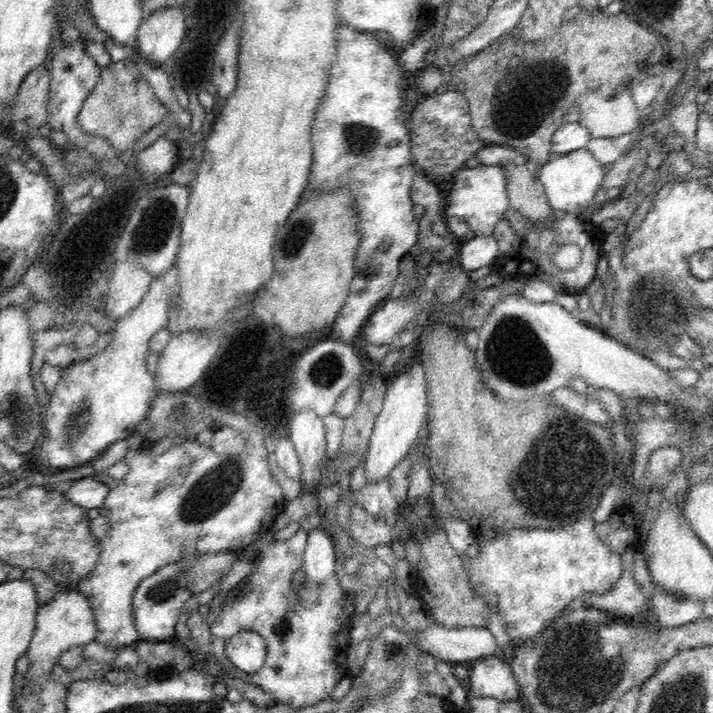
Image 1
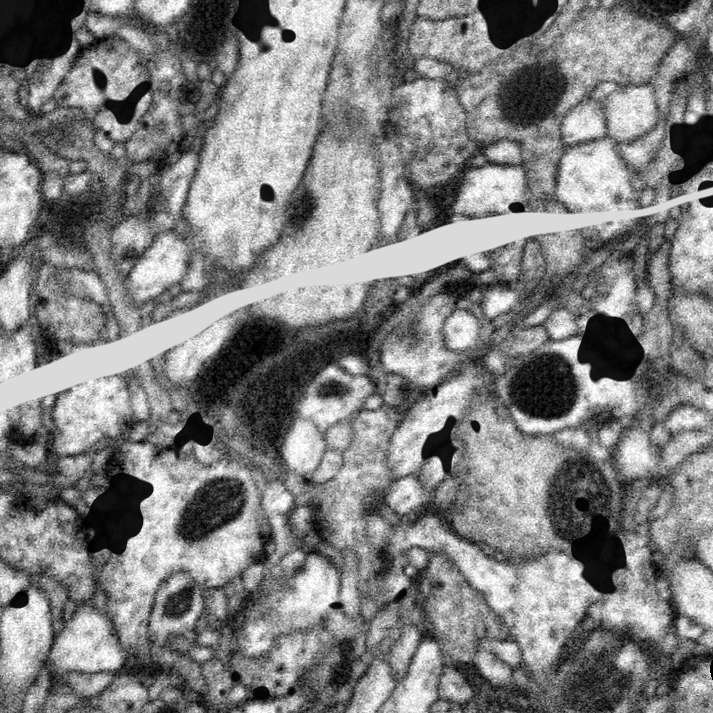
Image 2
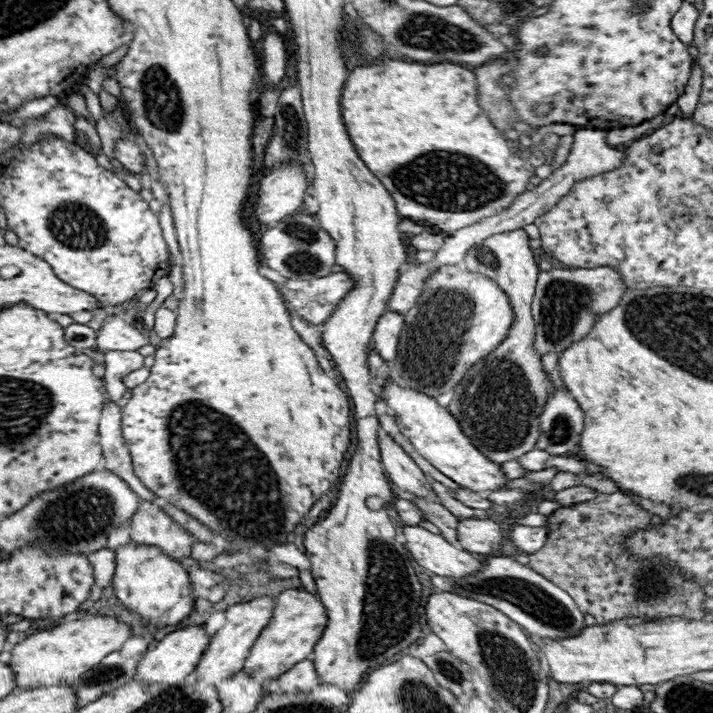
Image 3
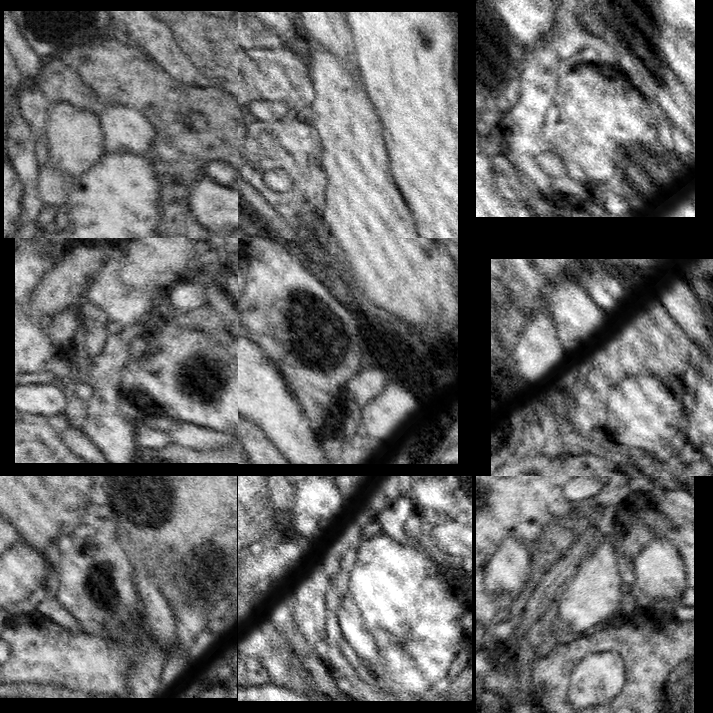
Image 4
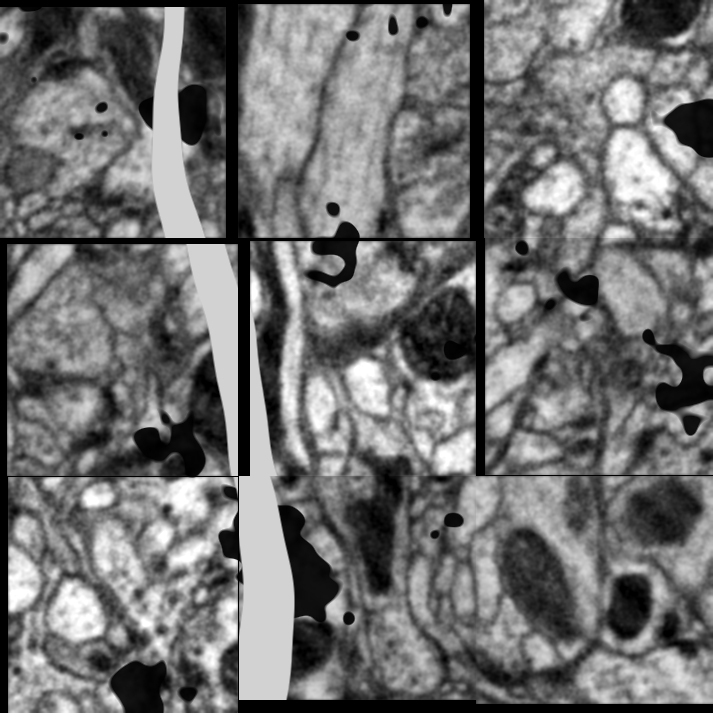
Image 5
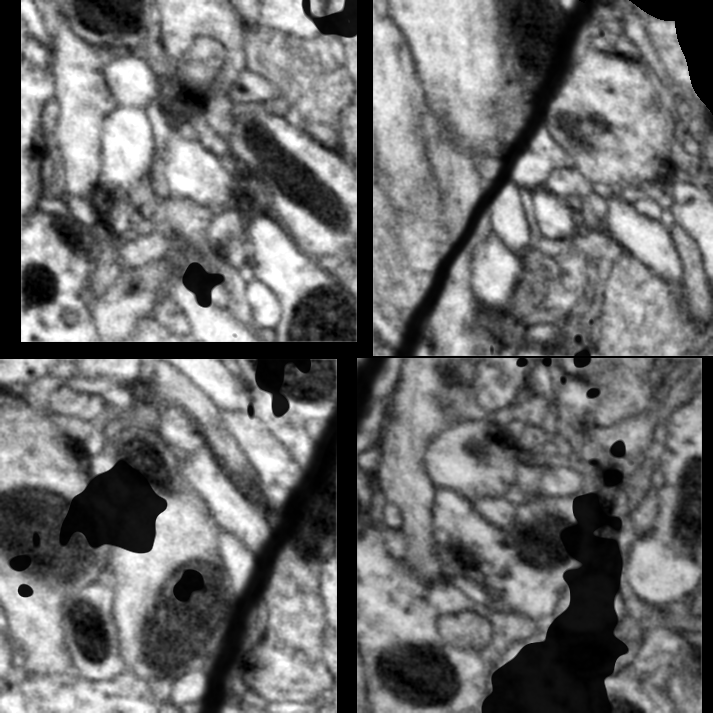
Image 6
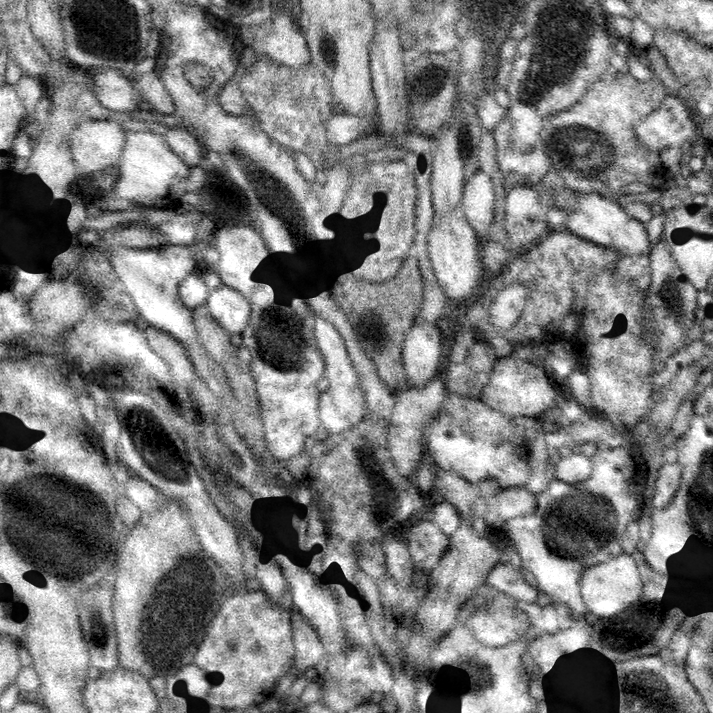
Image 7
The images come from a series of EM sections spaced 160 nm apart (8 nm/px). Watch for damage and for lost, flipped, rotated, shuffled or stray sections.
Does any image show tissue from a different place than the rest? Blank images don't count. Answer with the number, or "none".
3

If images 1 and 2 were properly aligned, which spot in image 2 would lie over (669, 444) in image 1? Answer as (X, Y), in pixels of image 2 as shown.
(678, 477)

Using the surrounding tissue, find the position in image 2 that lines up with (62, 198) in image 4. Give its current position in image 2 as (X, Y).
(651, 178)

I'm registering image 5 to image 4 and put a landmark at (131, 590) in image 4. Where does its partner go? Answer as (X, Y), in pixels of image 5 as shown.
(603, 599)

